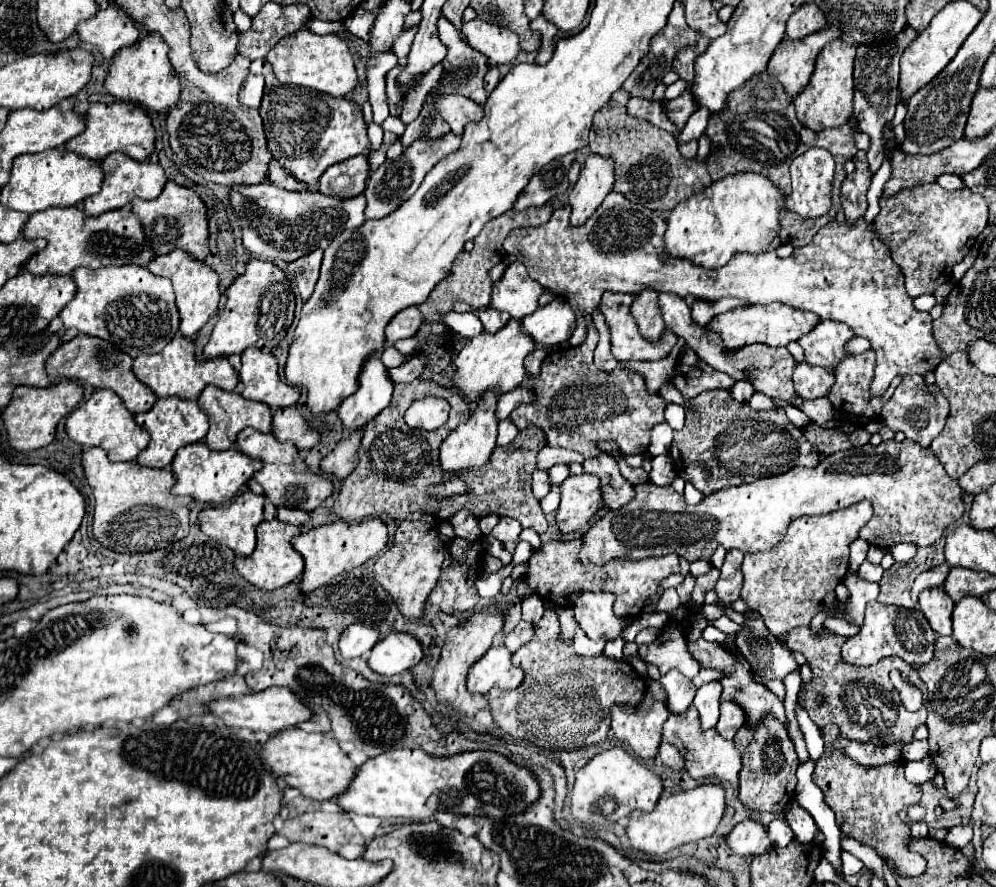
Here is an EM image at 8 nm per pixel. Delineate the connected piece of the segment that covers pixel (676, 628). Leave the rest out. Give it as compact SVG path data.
M690 616L682 622L670 620L652 644L642 644L638 654L644 662L654 664L664 676L672 668L678 668L686 678L694 678L700 670L698 662L686 650L686 630L690 628Z

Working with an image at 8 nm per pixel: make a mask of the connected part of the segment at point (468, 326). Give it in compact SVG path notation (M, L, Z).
M458 312L444 314L444 316L442 316L442 324L446 324L452 332L460 334L460 336L466 338L466 340L478 336L478 334L484 330L484 326L482 326L482 322L478 320L478 316L476 316L476 314L468 314L468 312L466 312L466 314L458 314Z

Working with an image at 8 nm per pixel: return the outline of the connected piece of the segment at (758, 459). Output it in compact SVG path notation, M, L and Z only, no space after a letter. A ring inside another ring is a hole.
M710 390L702 392L694 400L688 400L692 408L686 410L686 426L680 432L674 432L674 440L670 446L670 456L674 458L676 472L684 478L690 480L694 486L706 484L706 494L712 494L720 488L728 486L738 486L744 482L756 482L758 478L764 476L776 476L782 472L788 472L796 466L808 466L814 468L820 462L818 450L810 446L806 438L802 438L802 428L796 428L784 408L772 408L772 410L752 410L748 404L736 402L728 390Z

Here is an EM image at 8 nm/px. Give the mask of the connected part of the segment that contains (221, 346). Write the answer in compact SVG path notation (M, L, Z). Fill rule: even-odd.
M250 260L246 272L240 274L226 292L226 304L218 316L218 324L204 348L206 358L242 354L248 346L258 346L262 350L274 350L286 336L294 320L296 296L292 292L290 280L284 270L272 262Z

